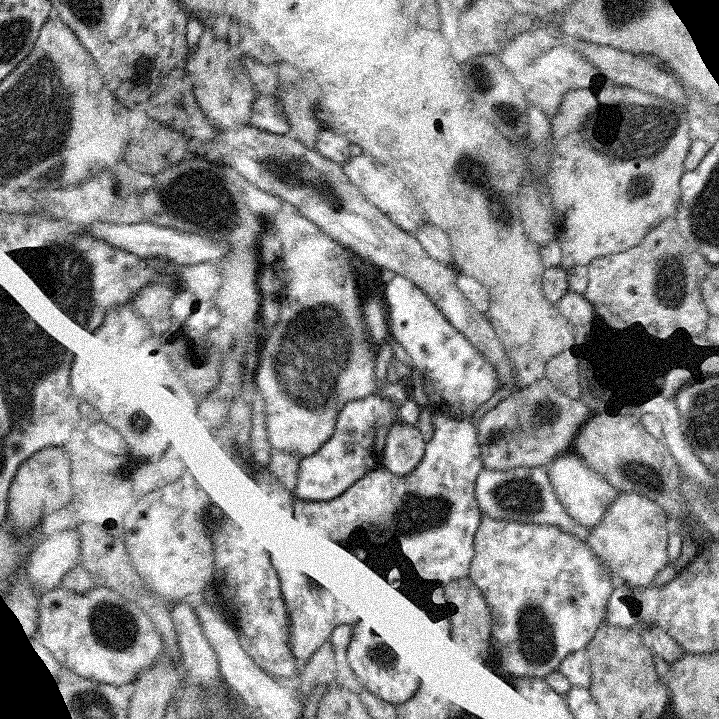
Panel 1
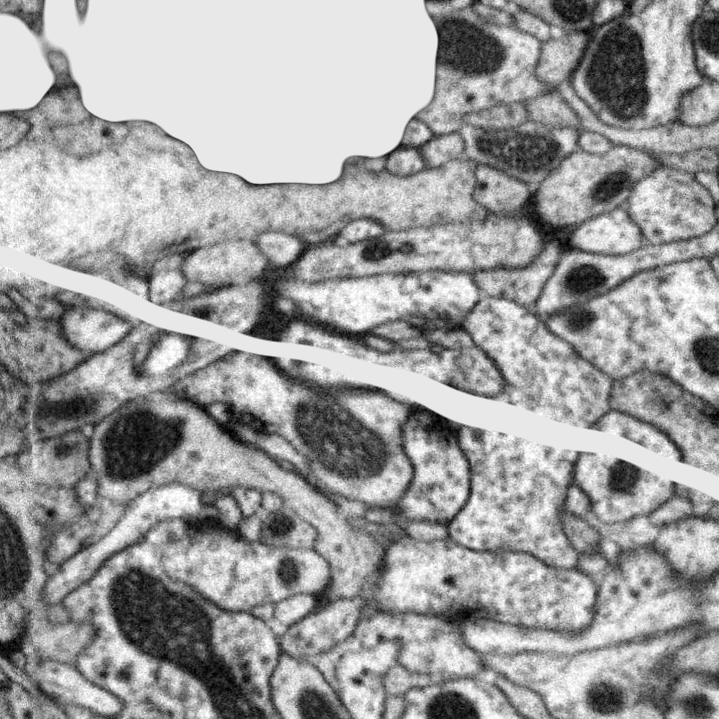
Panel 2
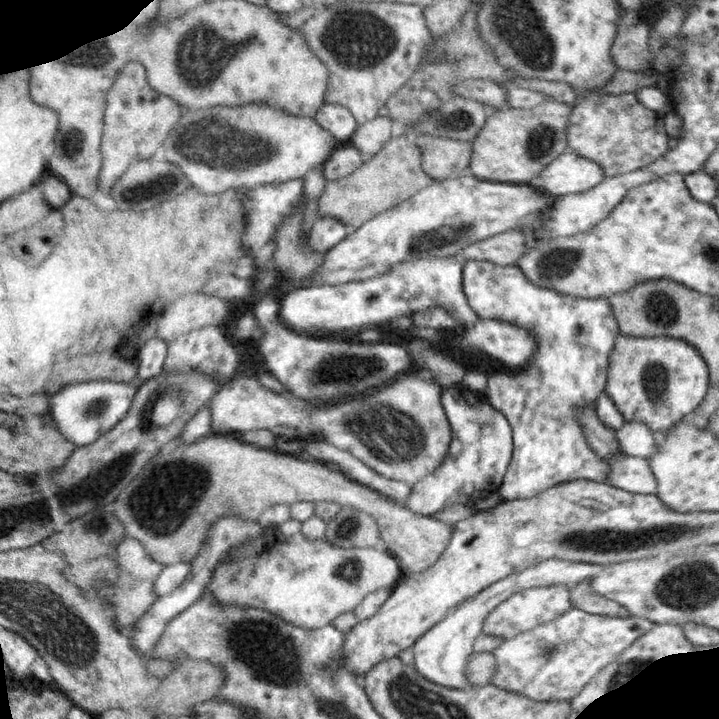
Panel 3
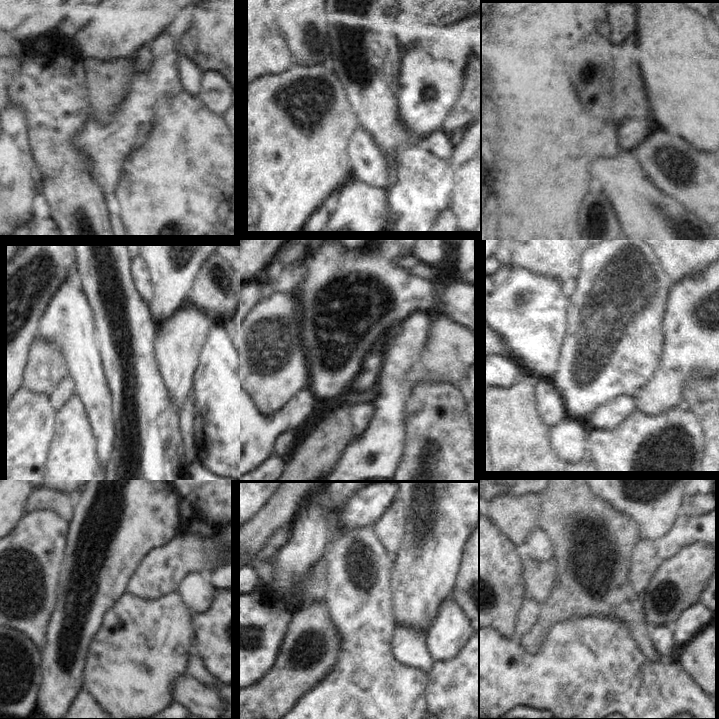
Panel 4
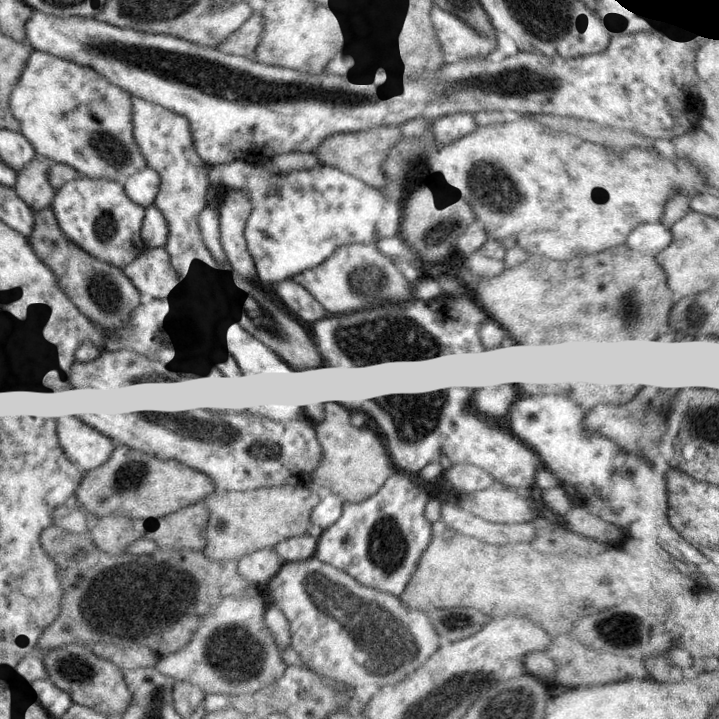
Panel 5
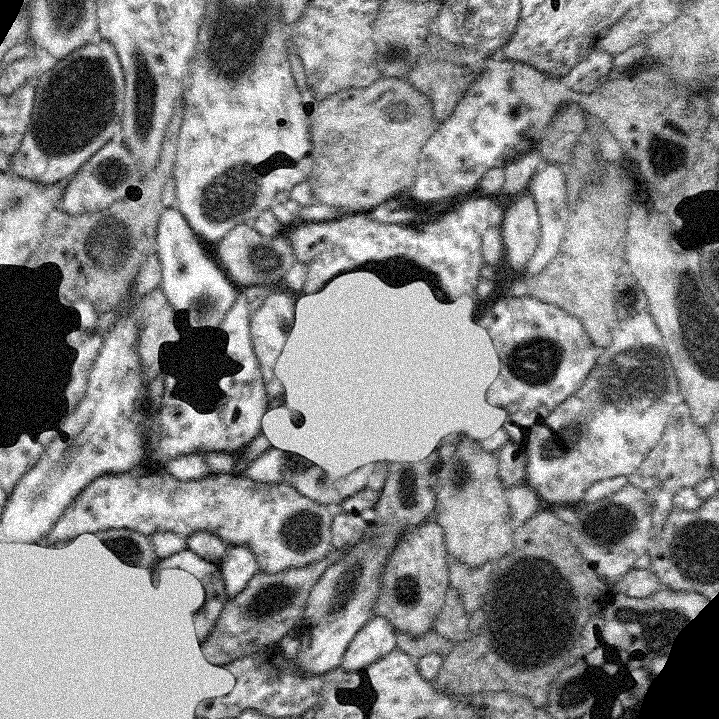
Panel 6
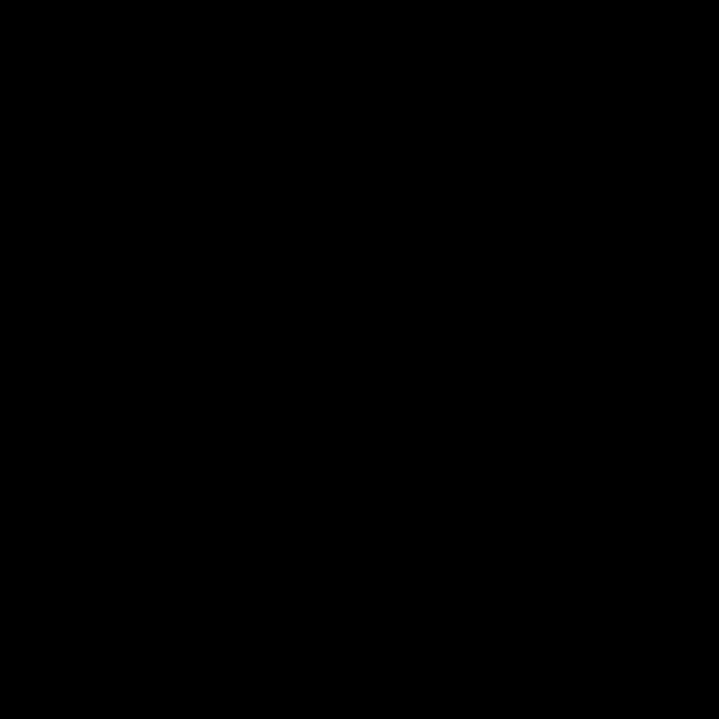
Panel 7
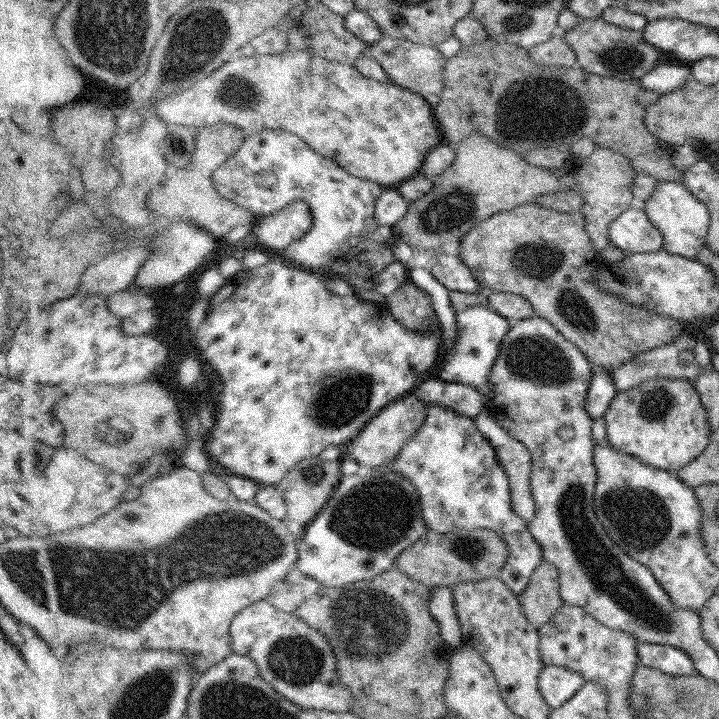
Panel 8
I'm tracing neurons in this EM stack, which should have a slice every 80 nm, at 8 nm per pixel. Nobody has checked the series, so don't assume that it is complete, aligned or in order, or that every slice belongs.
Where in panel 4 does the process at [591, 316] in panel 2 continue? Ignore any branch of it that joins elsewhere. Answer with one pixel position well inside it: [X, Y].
[367, 691]

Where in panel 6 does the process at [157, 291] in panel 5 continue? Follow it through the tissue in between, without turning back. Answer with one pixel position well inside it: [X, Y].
[237, 567]

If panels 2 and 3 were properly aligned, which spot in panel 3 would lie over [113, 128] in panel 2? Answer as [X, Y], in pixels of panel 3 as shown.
[60, 220]

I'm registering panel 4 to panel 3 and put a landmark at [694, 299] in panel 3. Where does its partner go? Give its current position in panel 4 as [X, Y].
[287, 692]

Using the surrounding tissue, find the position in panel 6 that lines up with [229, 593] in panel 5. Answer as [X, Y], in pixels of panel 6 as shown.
[545, 532]

